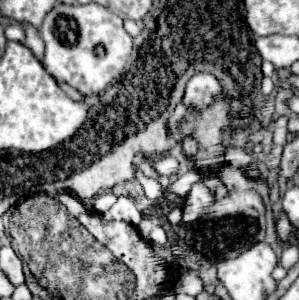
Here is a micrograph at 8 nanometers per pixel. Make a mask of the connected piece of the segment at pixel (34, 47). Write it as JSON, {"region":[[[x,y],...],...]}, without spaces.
{"region":[[[22,24],[22,26],[26,28],[26,40],[24,40],[24,44],[34,52],[34,56],[38,60],[42,60],[44,58],[44,42],[42,42],[42,38],[38,36],[38,32],[30,24]]]}

